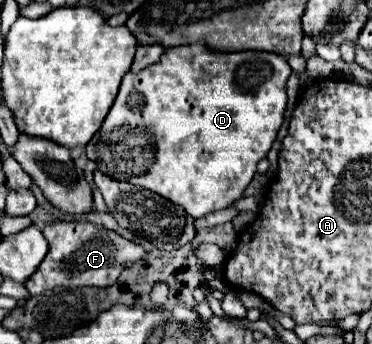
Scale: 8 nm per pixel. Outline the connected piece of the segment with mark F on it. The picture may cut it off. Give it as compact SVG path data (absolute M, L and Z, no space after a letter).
M88 221L50 223L42 229L42 233L48 239L50 249L44 261L40 263L38 271L32 273L32 279L24 283L24 287L28 289L32 297L44 293L46 289L58 287L58 285L62 287L86 287L86 285L108 287L116 283L116 279L120 277L120 271L124 271L128 263L136 263L136 259L142 259L146 255L144 247L120 237L114 231L108 231Z

